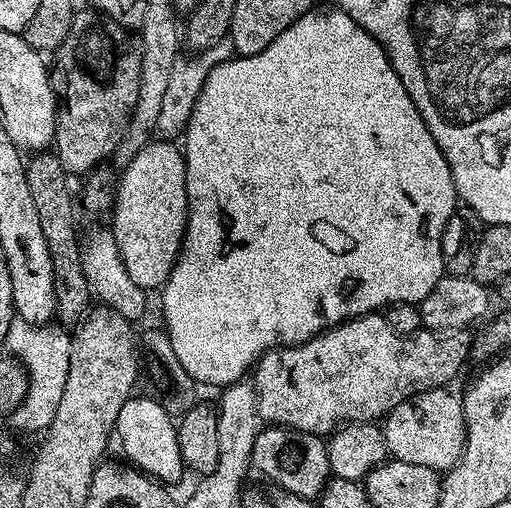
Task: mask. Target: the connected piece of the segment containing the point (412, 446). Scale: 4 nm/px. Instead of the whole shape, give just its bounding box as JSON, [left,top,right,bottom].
[383,389,465,473]

